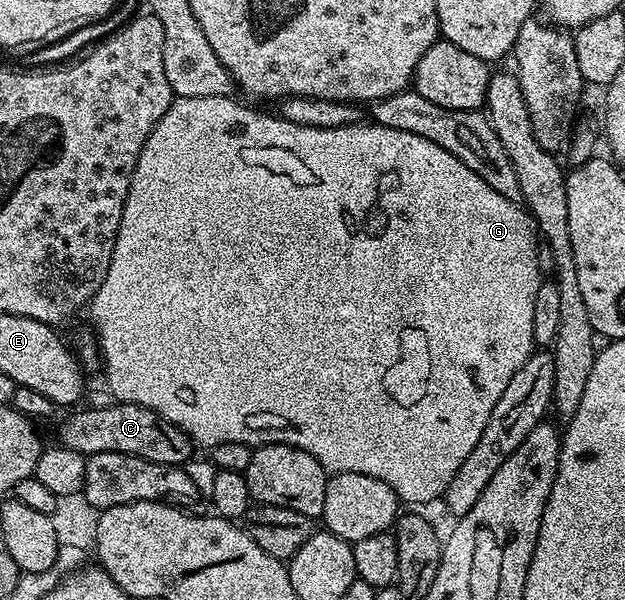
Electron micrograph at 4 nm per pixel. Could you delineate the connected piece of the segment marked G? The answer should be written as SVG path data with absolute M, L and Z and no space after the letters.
M177 96L177 97L175 97L175 99L173 99L173 102L172 102L172 105L170 105L170 106L169 106L169 107L168 107L168 109L167 109L167 110L166 110L166 114L162 114L162 118L161 118L161 119L160 119L160 121L158 121L158 123L156 123L156 124L155 124L155 125L154 125L154 126L153 126L153 127L152 127L152 133L151 133L151 134L150 134L150 135L148 135L148 137L147 137L147 138L146 138L146 142L145 142L145 143L144 143L144 145L143 145L143 146L142 146L142 150L141 150L141 151L140 151L140 153L139 153L139 154L138 154L138 162L137 162L137 163L136 163L136 165L135 165L135 166L134 166L134 174L133 174L133 175L132 175L132 181L131 181L131 182L130 182L130 190L129 190L129 191L128 191L128 197L127 197L127 198L126 198L126 206L125 206L125 207L124 207L124 209L123 209L123 210L122 210L122 222L121 222L121 223L120 223L120 225L119 225L119 226L118 226L118 238L117 238L117 239L116 239L116 241L115 241L115 242L114 242L114 250L113 250L113 251L112 251L112 257L111 257L111 258L110 258L110 270L106 270L106 278L102 278L102 286L98 286L98 294L97 294L97 295L96 295L96 297L94 297L94 299L93 299L93 300L92 300L92 303L91 303L91 305L90 305L90 313L91 313L91 312L92 312L92 324L93 324L93 326L94 326L94 327L96 327L96 332L95 332L95 331L94 331L94 336L95 336L95 339L96 339L96 340L97 340L97 341L98 341L98 352L99 352L99 355L100 355L100 356L101 356L101 357L102 357L102 364L103 364L103 360L104 360L104 376L105 376L105 378L106 378L106 379L108 379L108 388L109 388L109 390L110 390L110 391L112 391L112 396L111 396L111 399L112 399L112 400L113 400L113 401L116 401L116 402L119 402L119 403L122 403L122 404L137 404L137 405L138 405L138 406L146 406L146 407L147 407L147 408L149 408L149 409L150 409L150 410L154 410L154 411L155 411L155 412L156 412L156 413L158 413L158 415L159 415L159 416L161 416L161 417L162 417L162 418L163 418L163 419L164 419L164 420L165 420L165 421L166 421L166 422L170 422L170 423L171 423L171 424L173 424L173 425L174 425L174 426L178 426L178 427L179 427L179 428L180 428L180 429L182 429L182 430L183 430L183 431L184 431L184 433L186 433L186 435L187 435L187 436L189 436L189 438L190 438L190 439L191 439L191 440L192 440L192 442L193 442L193 445L196 445L196 446L199 446L199 447L200 447L200 444L201 444L201 446L202 446L202 447L204 447L204 450L210 450L210 449L211 449L211 448L213 448L213 447L214 447L214 446L218 446L218 445L219 445L219 444L221 444L221 443L222 443L222 442L263 442L263 443L266 443L266 444L289 444L289 445L290 445L290 446L294 446L294 447L295 447L295 448L301 448L301 449L302 449L302 450L306 450L306 454L310 454L310 455L311 455L311 456L313 456L313 457L314 457L314 458L318 458L318 462L319 462L319 463L320 463L320 465L321 465L321 466L323 466L323 468L324 468L324 471L325 471L325 472L327 472L327 473L329 473L329 474L335 474L335 473L337 473L337 472L349 472L349 473L350 473L350 474L366 474L366 475L367 475L367 476L369 476L369 477L370 477L370 478L378 478L378 479L379 479L379 480L381 480L381 481L382 481L382 482L386 482L386 486L390 486L390 487L391 487L391 488L392 488L392 489L393 489L393 490L394 490L394 494L395 494L395 495L396 495L396 499L397 499L397 500L399 500L399 501L401 501L401 502L403 502L403 503L404 503L404 504L405 504L405 505L408 505L408 506L420 506L420 505L416 505L416 504L424 504L424 503L426 503L426 502L427 502L427 500L432 500L432 499L434 499L434 498L435 498L435 496L436 496L436 499L437 499L437 498L440 498L440 497L443 497L443 495L444 495L444 491L445 491L445 490L446 490L446 486L447 486L447 485L448 485L448 483L449 483L449 482L450 482L450 478L454 478L454 474L455 474L455 473L456 473L456 471L457 471L457 470L458 470L458 466L462 466L462 462L466 462L466 458L467 458L467 456L468 456L468 455L470 455L470 450L474 450L474 446L478 446L478 438L482 438L482 430L486 430L486 418L490 418L490 410L494 410L494 402L498 402L498 398L499 398L499 397L500 397L500 395L501 395L501 394L502 394L502 390L506 390L506 382L510 382L510 378L514 378L514 374L515 374L515 373L516 373L516 371L517 371L517 370L518 370L518 369L520 369L520 367L522 367L522 366L523 366L523 365L524 365L524 363L525 363L525 362L526 362L526 361L527 361L527 360L528 360L528 357L529 357L529 356L531 356L531 355L532 355L532 353L533 353L533 351L534 351L534 345L533 345L533 342L532 342L532 327L533 327L533 326L534 326L534 298L535 298L535 297L536 297L536 295L537 295L537 294L538 294L538 290L539 290L539 289L540 289L540 285L541 285L541 283L542 283L542 277L540 277L540 276L542 276L542 269L541 269L541 268L540 268L540 267L539 267L539 266L538 266L538 258L537 258L537 257L536 257L536 245L537 245L537 243L538 243L538 232L537 232L537 229L536 229L536 228L535 228L535 227L534 227L534 221L533 221L533 219L532 219L532 217L531 217L531 215L529 215L529 213L528 213L528 212L527 212L527 211L525 211L525 209L524 209L524 208L523 208L523 207L521 207L521 205L520 205L520 204L519 204L519 203L517 203L517 201L515 201L515 200L507 200L507 199L506 199L506 198L502 198L502 194L498 194L498 190L494 190L494 186L486 186L486 182L482 182L482 178L478 178L478 174L474 174L474 170L470 170L470 166L466 166L466 165L465 165L465 164L463 164L463 163L462 163L462 162L458 162L458 158L454 158L454 154L450 154L450 153L449 153L449 152L447 152L447 151L446 151L446 150L442 150L442 146L434 146L434 142L430 142L430 141L429 141L429 140L427 140L427 139L426 139L426 138L422 138L422 137L421 137L421 136L419 136L419 135L418 135L418 134L406 134L406 130L394 130L394 129L393 129L393 128L387 128L387 127L386 127L386 126L382 126L382 125L381 125L381 124L378 124L378 123L375 123L375 122L361 122L361 123L358 123L358 124L354 124L354 125L340 125L340 126L338 126L338 127L337 127L337 128L332 128L332 129L318 129L318 128L315 128L315 127L314 127L314 126L308 126L308 125L295 125L295 124L294 124L294 122L290 122L290 121L286 121L286 120L281 120L281 119L280 119L280 117L279 117L279 116L278 116L278 115L276 115L276 114L271 114L271 116L267 116L267 114L266 114L266 113L264 113L264 112L255 112L255 110L254 110L254 109L252 109L252 108L247 108L247 106L246 106L246 105L244 105L244 104L239 104L239 102L238 102L238 101L236 101L236 98L233 98L233 97L232 97L232 96L224 96L224 97L180 97L180 96Z

